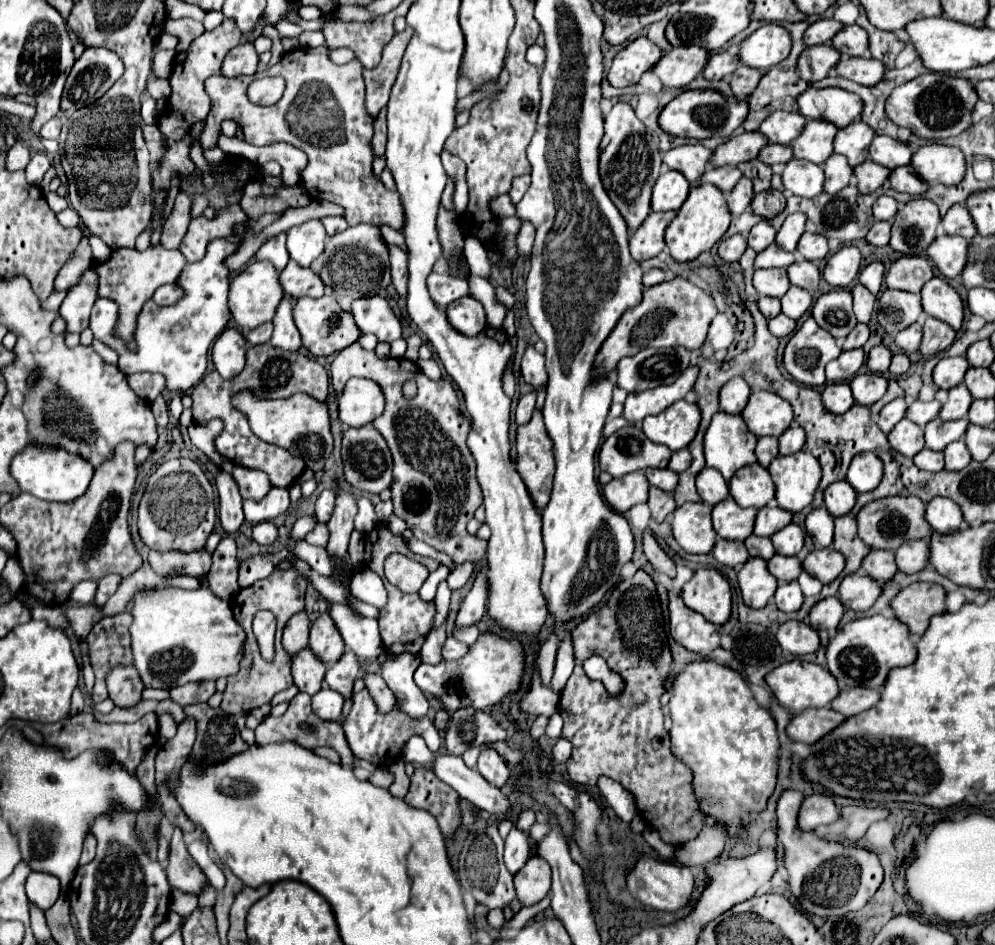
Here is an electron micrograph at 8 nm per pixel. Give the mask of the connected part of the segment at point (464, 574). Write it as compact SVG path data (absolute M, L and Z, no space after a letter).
M464 562L464 564L460 564L460 566L448 576L448 586L450 586L452 590L462 588L462 586L468 582L468 578L472 576L474 568L476 568L474 562Z

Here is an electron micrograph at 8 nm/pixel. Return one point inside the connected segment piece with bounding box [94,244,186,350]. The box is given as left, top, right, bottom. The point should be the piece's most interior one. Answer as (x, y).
(130, 278)

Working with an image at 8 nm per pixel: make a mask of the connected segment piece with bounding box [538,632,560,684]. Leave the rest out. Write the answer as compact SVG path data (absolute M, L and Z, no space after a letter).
M552 632L548 636L548 640L542 644L540 648L540 656L538 656L538 668L540 668L540 676L544 680L544 684L550 684L552 672L554 672L554 658L556 658L556 650L558 650L560 638L556 636L556 632Z

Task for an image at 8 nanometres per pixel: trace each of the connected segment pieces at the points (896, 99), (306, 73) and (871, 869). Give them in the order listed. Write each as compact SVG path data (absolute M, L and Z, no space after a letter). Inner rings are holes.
M926 72L892 90L886 102L886 114L894 124L910 128L924 140L944 140L950 136L958 136L972 126L972 112L976 102L978 94L968 78Z
M326 46L298 48L288 52L276 66L254 75L224 78L220 74L206 80L206 92L212 100L212 110L202 132L202 148L214 148L220 132L220 122L232 118L242 126L246 142L254 146L268 146L274 142L292 144L308 154L308 166L302 172L300 186L312 200L328 200L344 208L350 226L372 222L376 226L390 226L398 232L404 228L404 208L398 192L384 188L380 178L372 172L372 116L364 108L364 80L362 64L352 60L344 66L328 58ZM282 76L286 80L284 98L272 106L256 106L248 100L246 88L255 79Z
M786 790L778 800L778 840L786 850L788 892L802 906L802 910L816 916L842 916L860 910L880 888L884 870L876 854L858 846L846 846L840 842L828 842L814 832L806 832L798 826L798 812L804 794Z

